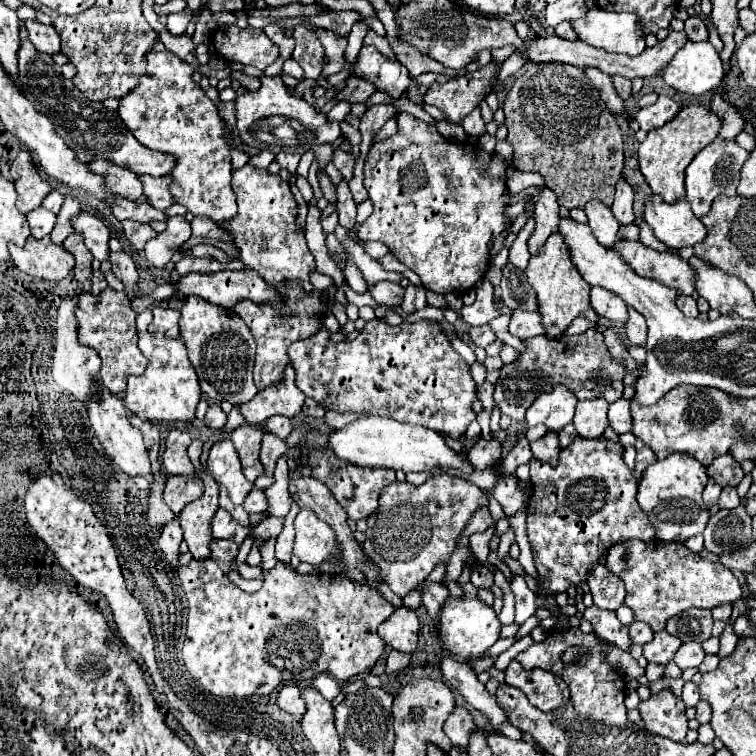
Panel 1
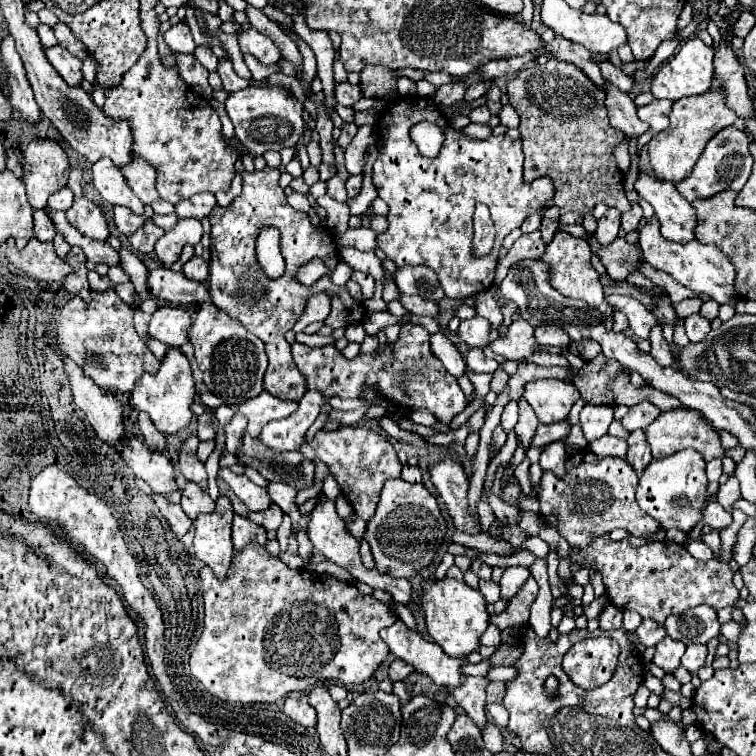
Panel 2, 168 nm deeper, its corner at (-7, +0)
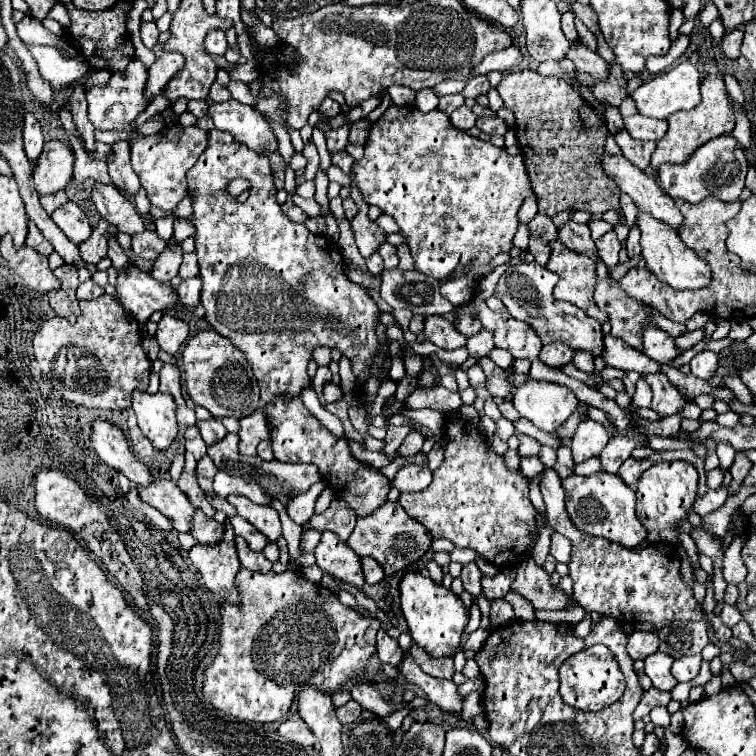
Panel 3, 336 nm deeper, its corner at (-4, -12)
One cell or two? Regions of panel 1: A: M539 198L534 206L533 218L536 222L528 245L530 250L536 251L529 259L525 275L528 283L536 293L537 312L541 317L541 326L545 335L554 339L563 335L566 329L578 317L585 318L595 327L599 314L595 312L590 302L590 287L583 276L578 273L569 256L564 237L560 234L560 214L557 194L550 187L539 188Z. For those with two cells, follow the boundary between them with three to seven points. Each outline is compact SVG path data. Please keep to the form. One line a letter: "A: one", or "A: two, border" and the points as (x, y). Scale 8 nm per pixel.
A: two, border (558, 231), (554, 231), (535, 250)

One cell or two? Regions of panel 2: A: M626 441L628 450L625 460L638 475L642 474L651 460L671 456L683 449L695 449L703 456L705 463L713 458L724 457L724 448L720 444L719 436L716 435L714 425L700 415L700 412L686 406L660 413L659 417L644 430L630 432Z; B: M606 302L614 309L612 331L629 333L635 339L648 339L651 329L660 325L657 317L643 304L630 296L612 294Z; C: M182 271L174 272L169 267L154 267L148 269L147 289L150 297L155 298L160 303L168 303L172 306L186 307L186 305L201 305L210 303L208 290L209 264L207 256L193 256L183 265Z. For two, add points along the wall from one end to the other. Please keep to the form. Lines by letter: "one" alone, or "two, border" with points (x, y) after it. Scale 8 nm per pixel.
A: two, border (642, 430), (649, 445), (651, 455), (654, 458)
B: two, border (614, 310), (619, 309), (624, 314), (628, 322), (629, 332)
C: two, border (182, 271), (190, 280), (193, 279), (207, 283)

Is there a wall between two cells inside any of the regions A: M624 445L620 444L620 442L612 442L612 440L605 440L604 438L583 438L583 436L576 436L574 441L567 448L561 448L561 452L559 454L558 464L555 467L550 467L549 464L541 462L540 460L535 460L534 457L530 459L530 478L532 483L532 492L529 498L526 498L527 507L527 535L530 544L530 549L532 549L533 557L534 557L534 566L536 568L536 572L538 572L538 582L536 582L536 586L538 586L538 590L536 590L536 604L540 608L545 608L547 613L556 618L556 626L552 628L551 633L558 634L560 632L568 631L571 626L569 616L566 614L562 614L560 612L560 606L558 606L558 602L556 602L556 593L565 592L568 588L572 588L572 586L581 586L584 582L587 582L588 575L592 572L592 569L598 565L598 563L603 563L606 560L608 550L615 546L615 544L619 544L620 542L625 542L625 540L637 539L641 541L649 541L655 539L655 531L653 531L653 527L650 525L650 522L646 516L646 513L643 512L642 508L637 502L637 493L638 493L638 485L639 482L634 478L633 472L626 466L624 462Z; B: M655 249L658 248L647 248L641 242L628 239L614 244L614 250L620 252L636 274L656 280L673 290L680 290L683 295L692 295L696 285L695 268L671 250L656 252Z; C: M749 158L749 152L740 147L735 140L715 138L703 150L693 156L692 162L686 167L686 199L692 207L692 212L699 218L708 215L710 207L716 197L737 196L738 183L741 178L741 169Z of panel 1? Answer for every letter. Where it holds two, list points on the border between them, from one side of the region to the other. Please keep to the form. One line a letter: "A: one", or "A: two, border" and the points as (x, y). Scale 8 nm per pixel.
A: one
B: one
C: one

